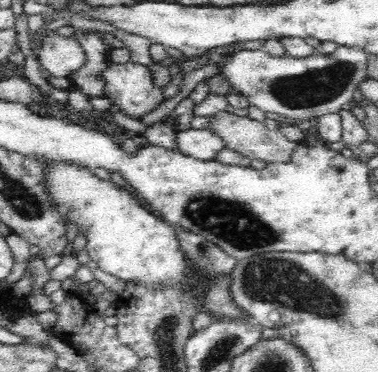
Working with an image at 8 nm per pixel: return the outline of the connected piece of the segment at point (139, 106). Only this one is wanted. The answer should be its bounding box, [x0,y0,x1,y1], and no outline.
[98,60,167,120]

